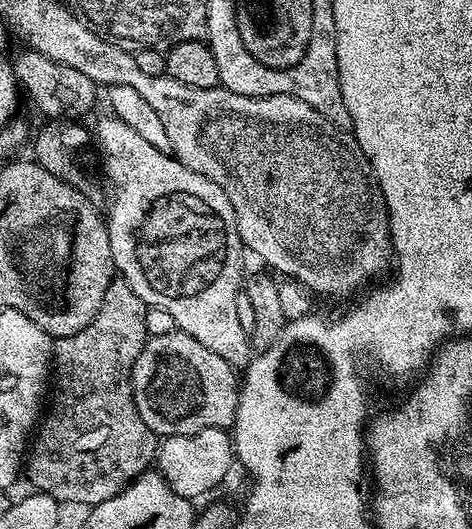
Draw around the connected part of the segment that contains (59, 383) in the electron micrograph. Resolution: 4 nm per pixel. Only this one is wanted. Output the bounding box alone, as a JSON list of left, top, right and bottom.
[25,279,157,507]

